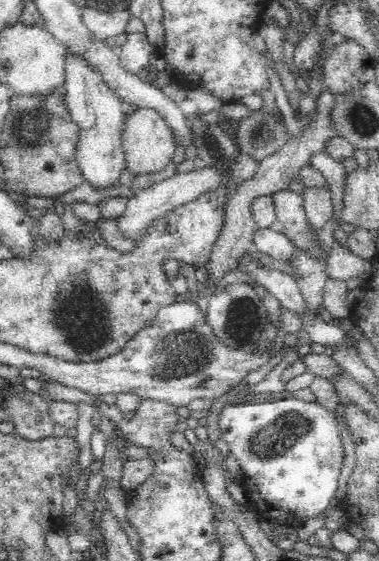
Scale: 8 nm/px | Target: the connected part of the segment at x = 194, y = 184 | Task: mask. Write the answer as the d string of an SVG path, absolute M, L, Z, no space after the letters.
M199 165L191 172L177 172L163 180L158 180L147 185L147 188L140 188L127 197L125 210L115 220L117 234L124 236L126 239L138 237L139 233L143 232L143 228L154 218L163 216L163 214L174 209L176 206L185 204L187 201L193 200L196 196L203 194L206 190L217 186L222 186L218 182L218 172L213 170L211 166Z

